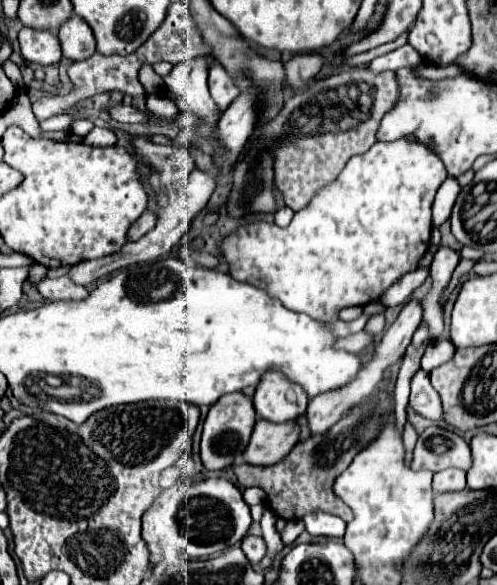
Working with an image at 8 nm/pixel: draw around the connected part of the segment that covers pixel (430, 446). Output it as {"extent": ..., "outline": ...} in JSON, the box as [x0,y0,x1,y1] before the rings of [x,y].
{"extent":[410,425,472,471],"outline":[[[432,425],[424,433],[420,433],[412,453],[410,467],[428,471],[442,471],[448,467],[456,467],[468,471],[470,463],[472,463],[470,445],[454,431]]]}

